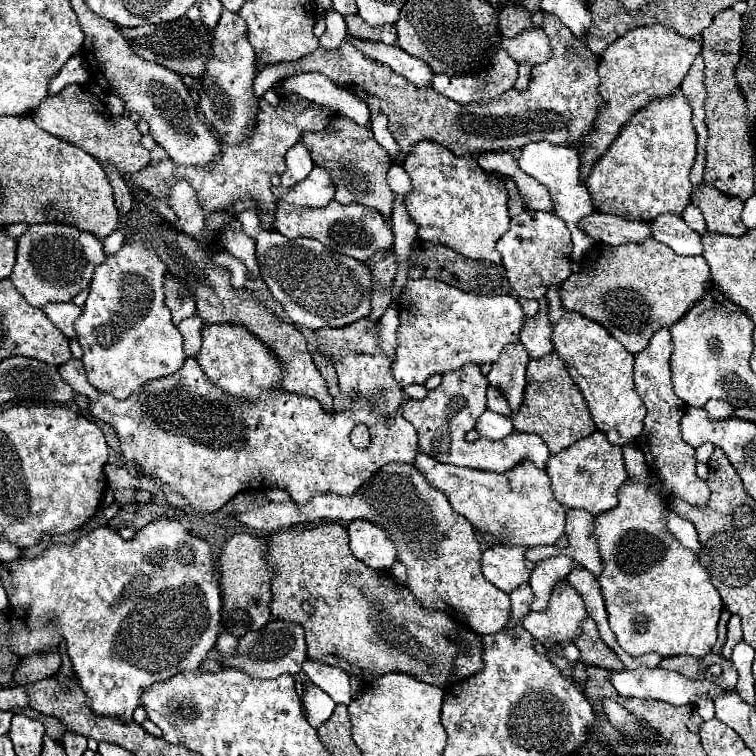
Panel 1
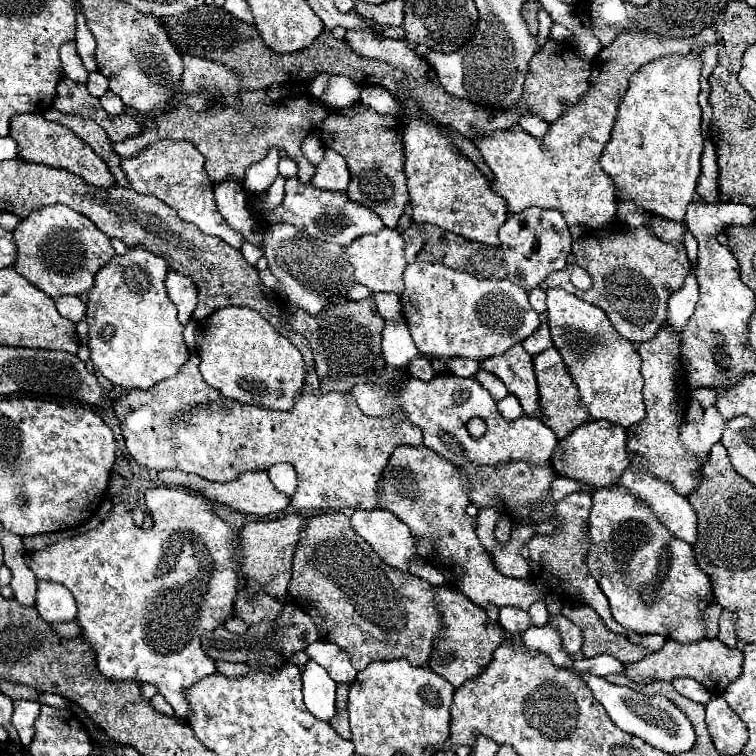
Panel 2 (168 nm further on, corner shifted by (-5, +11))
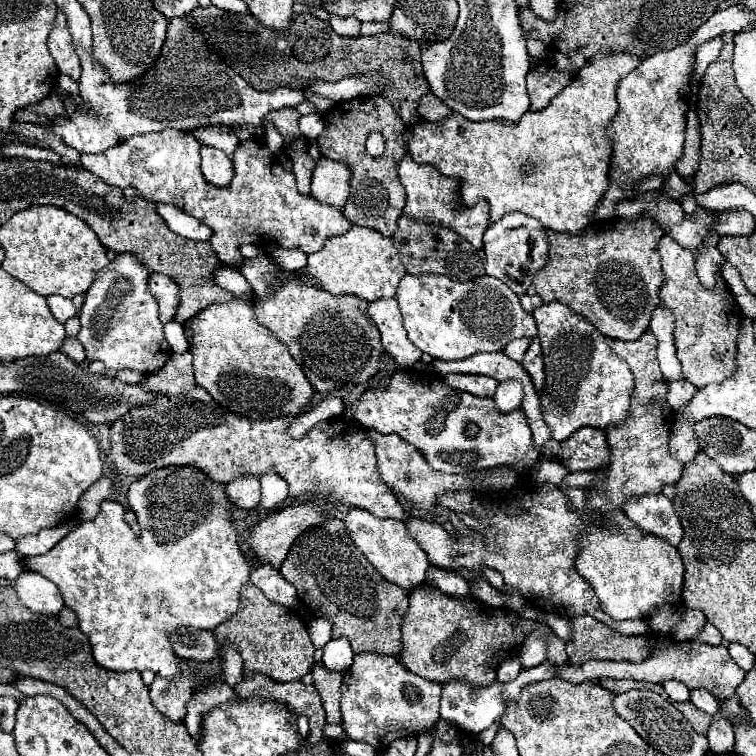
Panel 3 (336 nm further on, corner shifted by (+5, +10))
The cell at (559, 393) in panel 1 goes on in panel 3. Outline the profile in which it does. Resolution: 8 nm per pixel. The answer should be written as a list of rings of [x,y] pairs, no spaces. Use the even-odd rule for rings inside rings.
[[[532,338],[530,348],[526,350],[526,356],[522,360],[522,366],[530,374],[534,386],[536,386],[536,392],[542,392],[542,386],[544,386],[544,364],[542,364],[542,348],[540,348],[538,338]]]

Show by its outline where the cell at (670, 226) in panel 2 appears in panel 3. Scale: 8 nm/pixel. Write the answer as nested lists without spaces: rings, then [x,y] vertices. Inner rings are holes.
[[[664,236],[658,244],[662,256],[664,284],[660,288],[660,308],[674,314],[674,344],[676,356],[682,364],[682,374],[694,386],[706,386],[712,382],[724,382],[736,370],[736,340],[742,324],[742,310],[732,300],[730,290],[722,274],[716,274],[714,288],[704,288],[696,276],[696,254],[682,248],[672,236]]]

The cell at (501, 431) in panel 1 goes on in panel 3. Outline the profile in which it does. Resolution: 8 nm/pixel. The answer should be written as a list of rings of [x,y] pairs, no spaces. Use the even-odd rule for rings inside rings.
[[[510,378],[506,382],[500,382],[498,388],[496,388],[496,394],[494,394],[494,402],[498,406],[498,410],[502,412],[510,412],[510,410],[516,410],[520,408],[522,404],[522,384],[516,380],[516,378]]]

